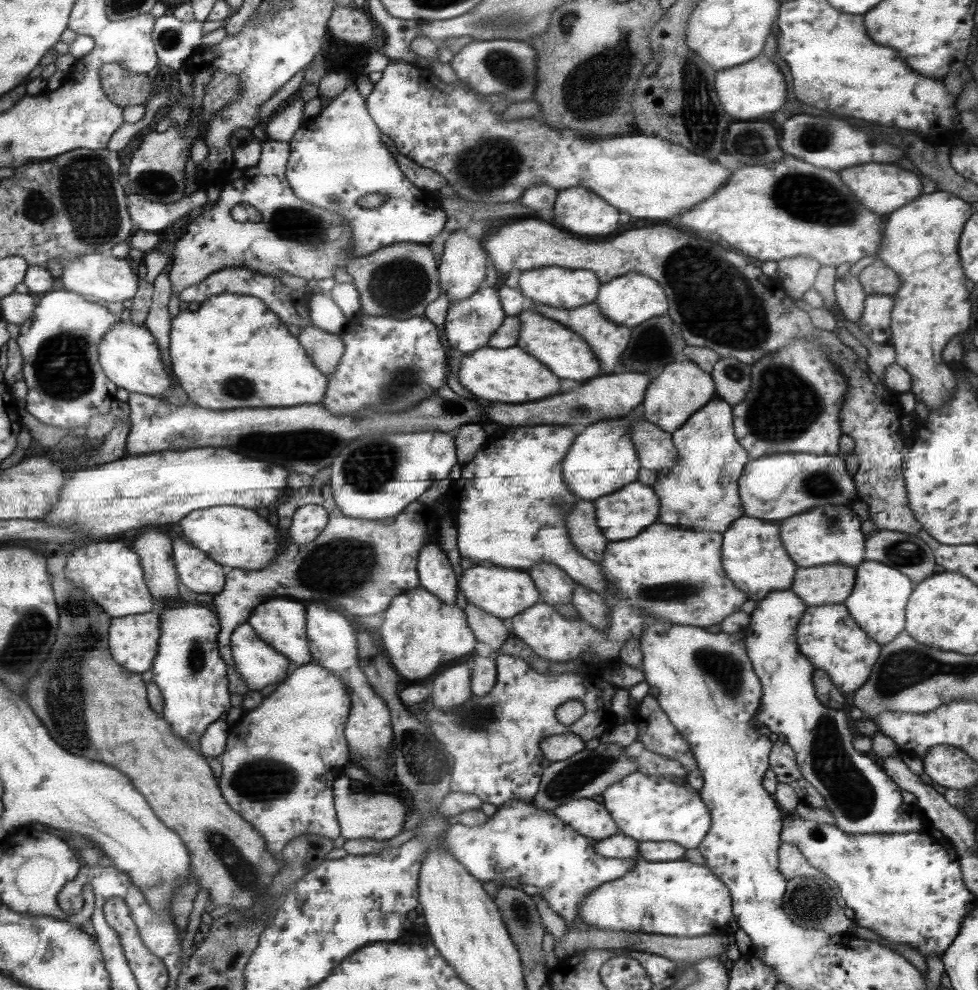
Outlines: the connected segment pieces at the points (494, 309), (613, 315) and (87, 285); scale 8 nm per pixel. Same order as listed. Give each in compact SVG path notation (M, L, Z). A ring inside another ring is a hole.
M483 286L470 296L470 299L460 300L450 305L445 318L446 337L450 345L460 354L471 353L489 344L506 317L500 294L494 287Z
M636 272L627 273L610 283L602 283L595 302L598 309L602 310L610 321L626 326L638 326L652 316L662 316L669 306L664 289L658 285L658 282L652 277L648 278Z
M96 253L80 256L64 270L63 284L66 289L104 304L124 303L134 299L138 293L139 276L134 274L126 258L120 259L112 254Z

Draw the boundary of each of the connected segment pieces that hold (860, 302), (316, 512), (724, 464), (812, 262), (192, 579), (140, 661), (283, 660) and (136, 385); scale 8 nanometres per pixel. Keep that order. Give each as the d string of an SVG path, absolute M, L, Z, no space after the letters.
M851 273L844 274L837 278L834 288L840 312L850 322L858 324L858 319L864 312L865 299L867 298L859 279Z
M304 505L294 513L290 540L296 545L312 543L325 530L328 521L329 514L323 506Z
M714 398L706 407L703 407L701 411L693 414L692 418L688 419L684 426L680 427L676 432L673 432L673 442L677 446L677 450L680 453L678 455L678 464L672 468L665 468L658 473L658 482L654 488L658 488L658 496L662 496L662 522L670 522L674 526L680 526L684 529L693 529L696 532L726 532L730 528L730 524L735 520L742 518L745 515L745 508L741 501L740 496L740 482L741 476L746 468L746 463L750 461L749 453L742 447L740 441L737 439L736 429L733 427L733 406L722 398Z
M800 255L778 261L778 272L785 275L783 284L786 293L794 299L803 299L804 294L814 287L821 265L818 260Z
M174 538L172 552L180 582L197 594L217 595L222 592L227 568L182 538Z
M157 611L114 617L110 644L114 658L134 675L153 667L160 640L161 620Z
M247 622L232 634L234 663L250 690L260 691L270 684L279 684L289 674L291 661L258 636Z
M119 320L109 335L105 337L101 354L102 366L104 366L106 374L120 388L125 388L129 393L163 399L166 391L170 391L174 387L174 383L180 384L178 378L174 376L173 372L170 372L156 338L144 325Z

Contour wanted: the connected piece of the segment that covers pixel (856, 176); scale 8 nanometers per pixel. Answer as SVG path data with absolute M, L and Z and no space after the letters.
M862 164L858 168L846 168L846 172L839 172L842 180L846 180L846 185L854 188L854 196L858 196L858 200L862 200L862 204L866 204L866 208L870 208L870 212L878 212L878 214L888 214L902 208L906 202L912 202L916 196L922 194L922 182L916 174L896 168L896 166L888 166L888 164Z

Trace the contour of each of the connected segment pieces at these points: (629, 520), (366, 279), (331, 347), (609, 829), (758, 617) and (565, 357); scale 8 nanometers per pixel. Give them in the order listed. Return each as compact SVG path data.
M640 482L628 486L622 492L614 492L614 496L594 502L598 504L598 524L602 524L602 532L612 542L638 536L658 518L660 504L652 486L648 488Z
M399 242L369 255L348 259L345 268L358 290L360 313L366 316L390 316L396 320L424 316L424 310L429 304L435 304L442 293L439 264L429 245Z
M314 326L301 328L298 341L305 347L306 352L313 358L314 364L329 378L344 354L344 344L338 335L332 335Z
M574 799L553 812L561 818L562 823L570 824L582 836L596 842L620 832L619 825L613 820L609 810L594 799Z
M774 592L766 600L756 604L756 610L750 613L750 624L744 627L745 642L748 644L748 653L753 662L753 668L758 676L762 676L762 684L766 684L766 700L762 700L762 714L758 712L758 723L766 726L773 737L778 737L797 752L797 764L806 781L814 786L825 797L827 809L834 816L834 826L850 834L892 834L918 832L927 828L924 813L916 806L904 808L902 792L882 768L878 766L877 758L854 749L852 721L842 709L832 709L817 696L816 685L813 683L813 674L816 666L801 652L797 640L798 623L802 620L808 605L794 592Z
M526 300L523 306L524 310L518 315L522 322L518 348L526 348L530 356L538 356L542 364L550 364L550 368L554 368L554 372L558 372L558 376L562 378L588 380L600 374L600 362L596 360L598 356L592 354L590 346L582 340L580 334L570 332L568 328L562 328L565 325L559 321L548 320L548 317L542 316L542 313L534 312L530 300Z

